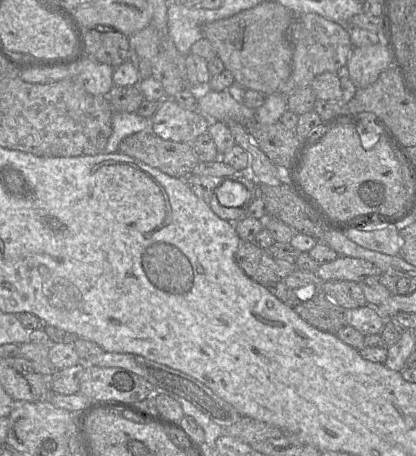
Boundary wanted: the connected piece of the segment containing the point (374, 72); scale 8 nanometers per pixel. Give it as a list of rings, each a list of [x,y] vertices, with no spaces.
[[[384,44],[354,47],[346,64],[350,79],[359,88],[373,84],[380,74],[390,68],[393,60]]]

